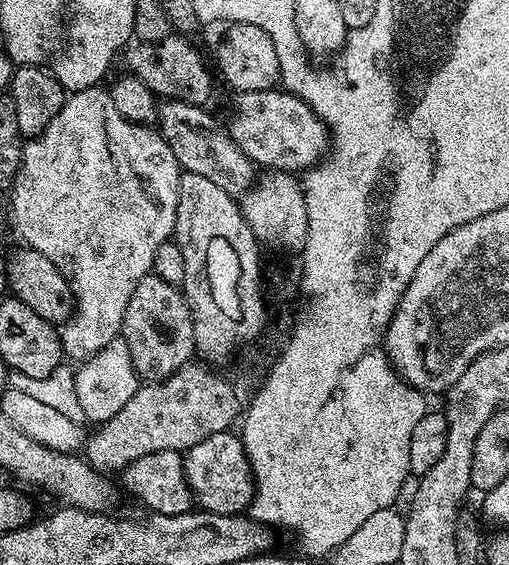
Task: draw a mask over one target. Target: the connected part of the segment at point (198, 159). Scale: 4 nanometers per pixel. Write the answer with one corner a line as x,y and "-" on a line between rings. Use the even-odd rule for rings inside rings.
177,99
163,100
158,107
158,130
160,136
164,138
166,145
170,145
174,157
180,162
180,166
184,171
199,173
200,176
214,181
214,185
226,189
226,193
230,193
233,197
242,197
256,182
258,168
255,163
249,161
246,153
242,153
242,149
238,149
234,145
222,123
219,123
210,112
204,110
208,109
205,109
199,103
183,103

